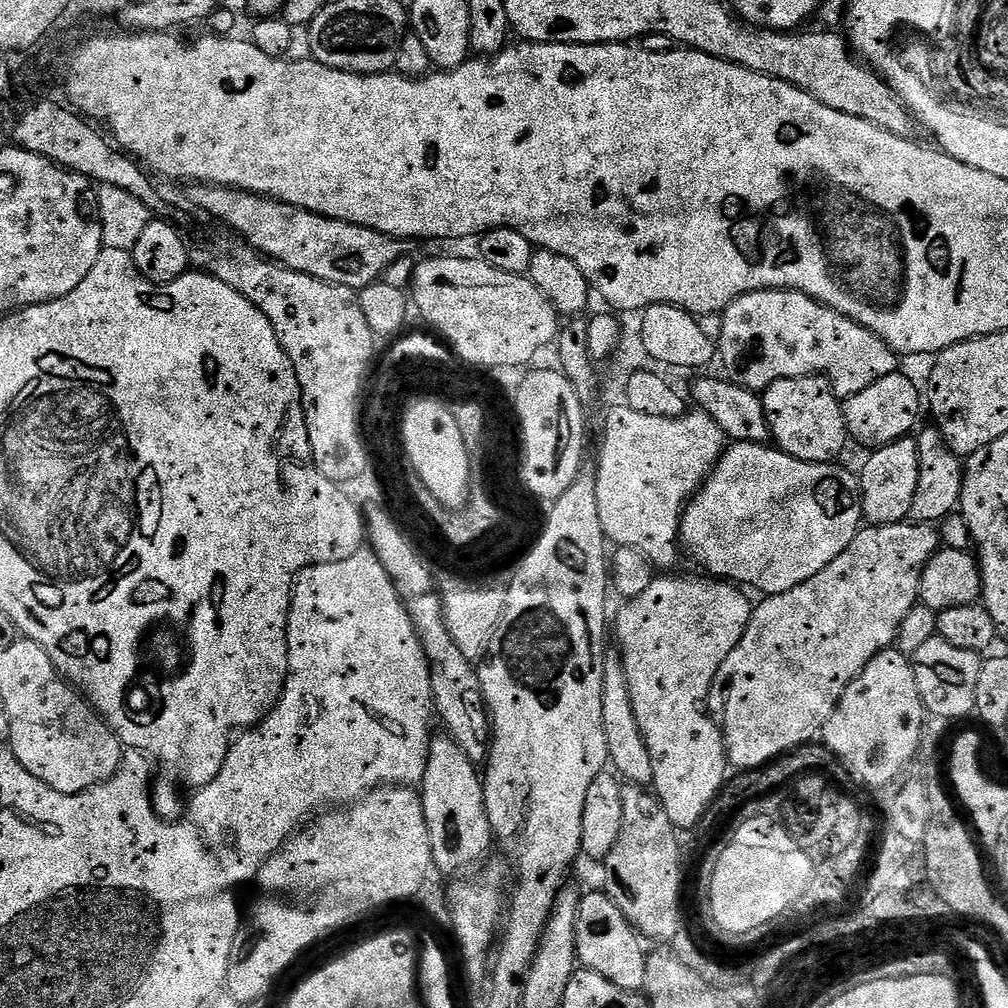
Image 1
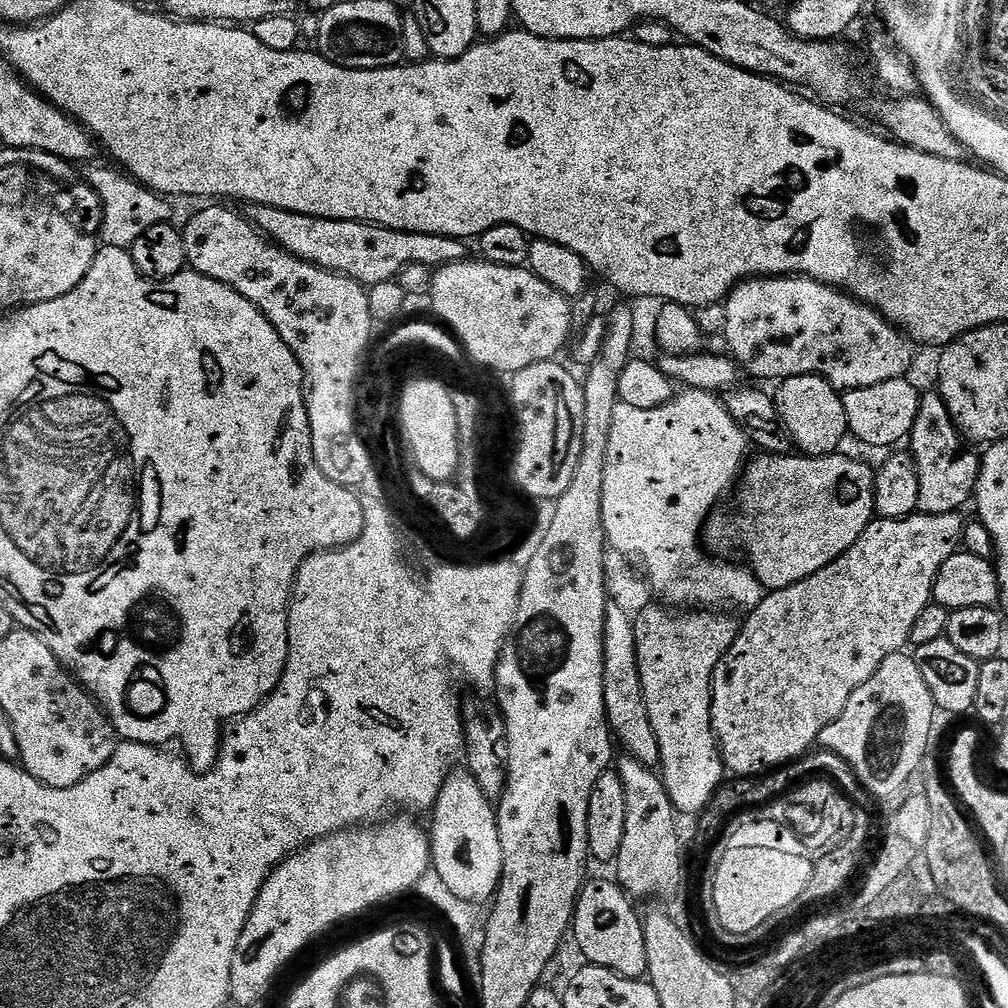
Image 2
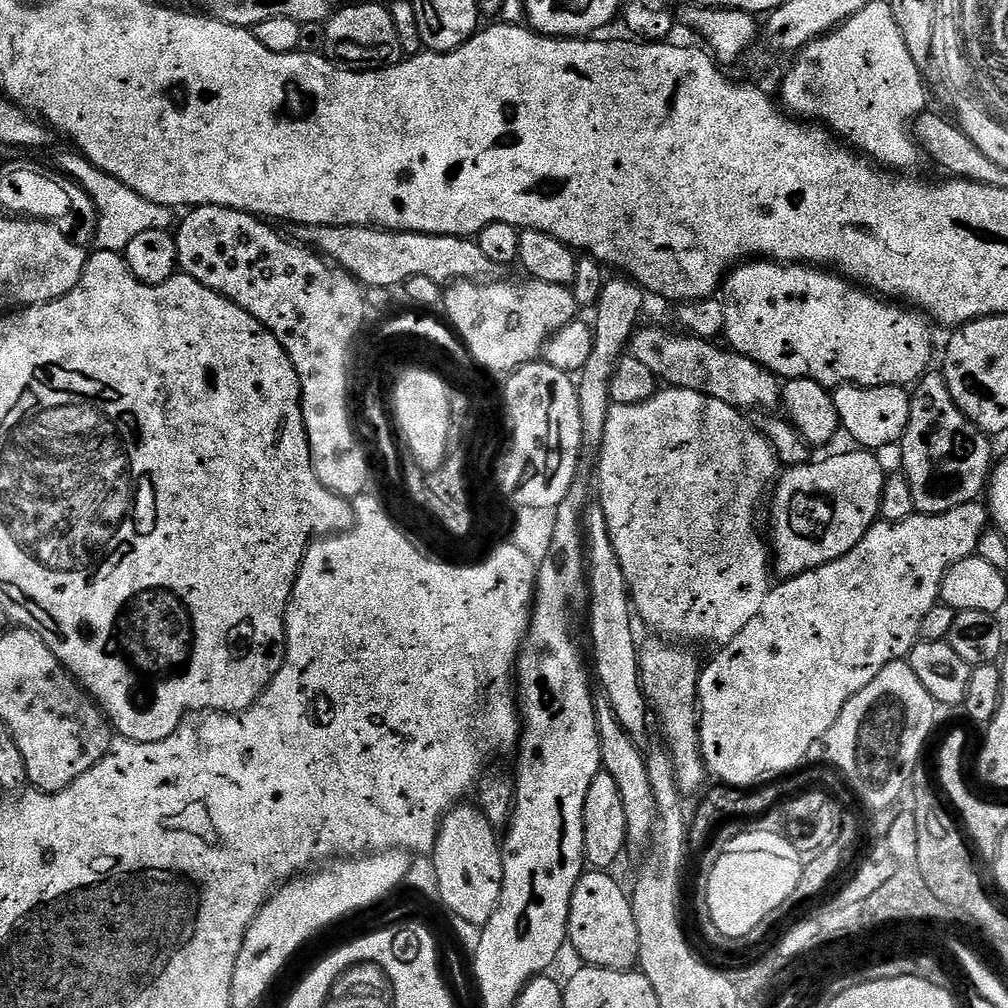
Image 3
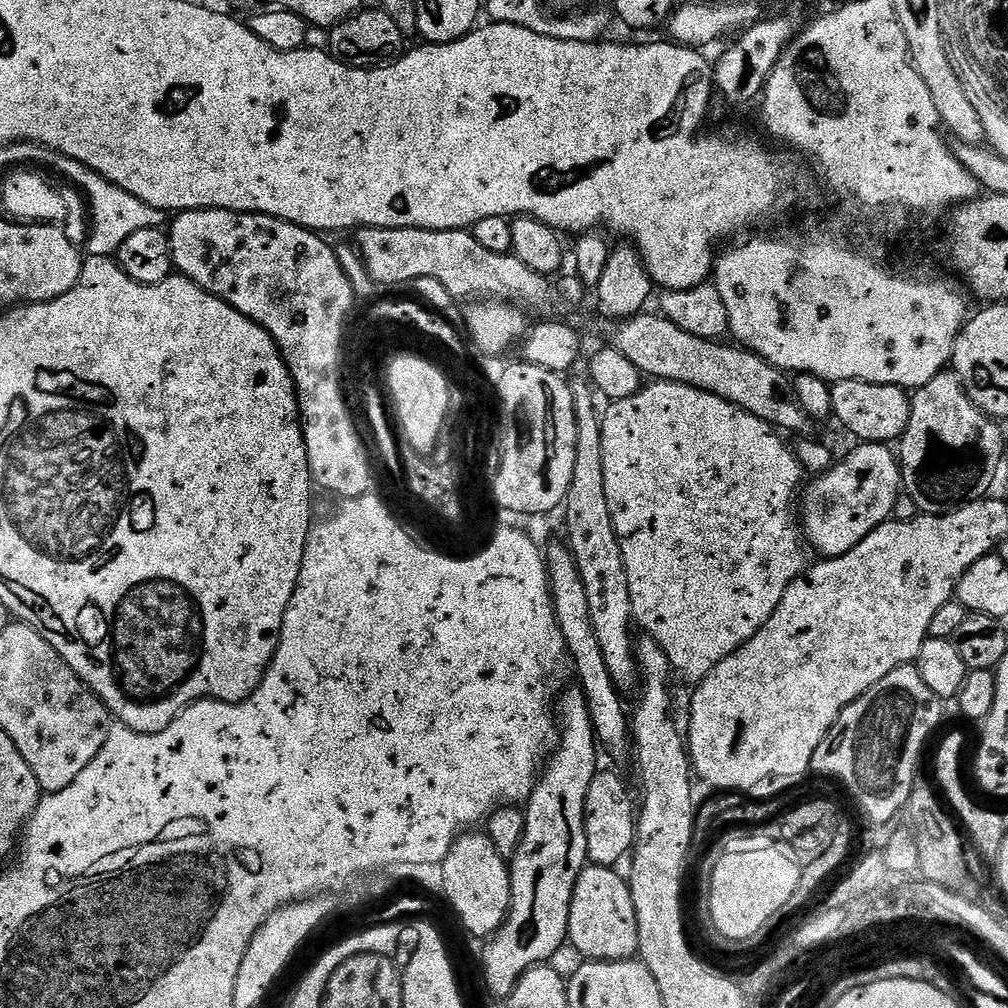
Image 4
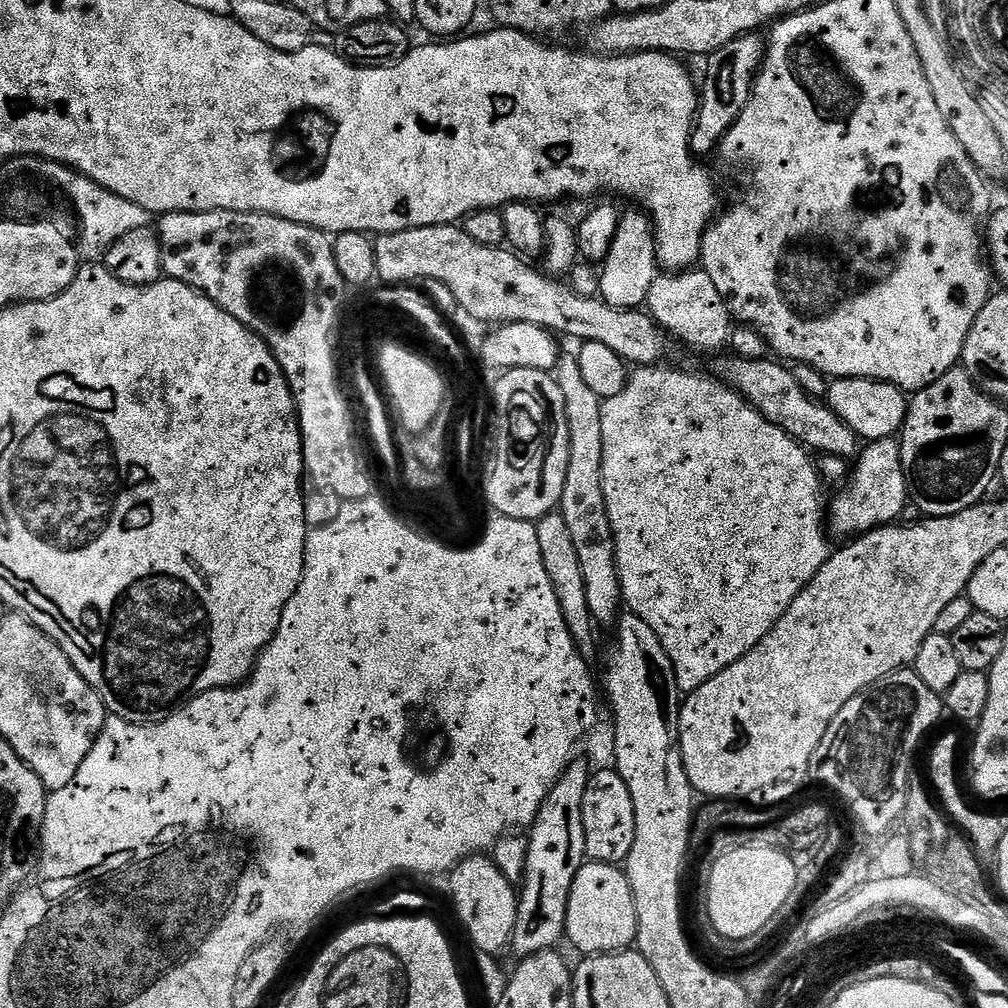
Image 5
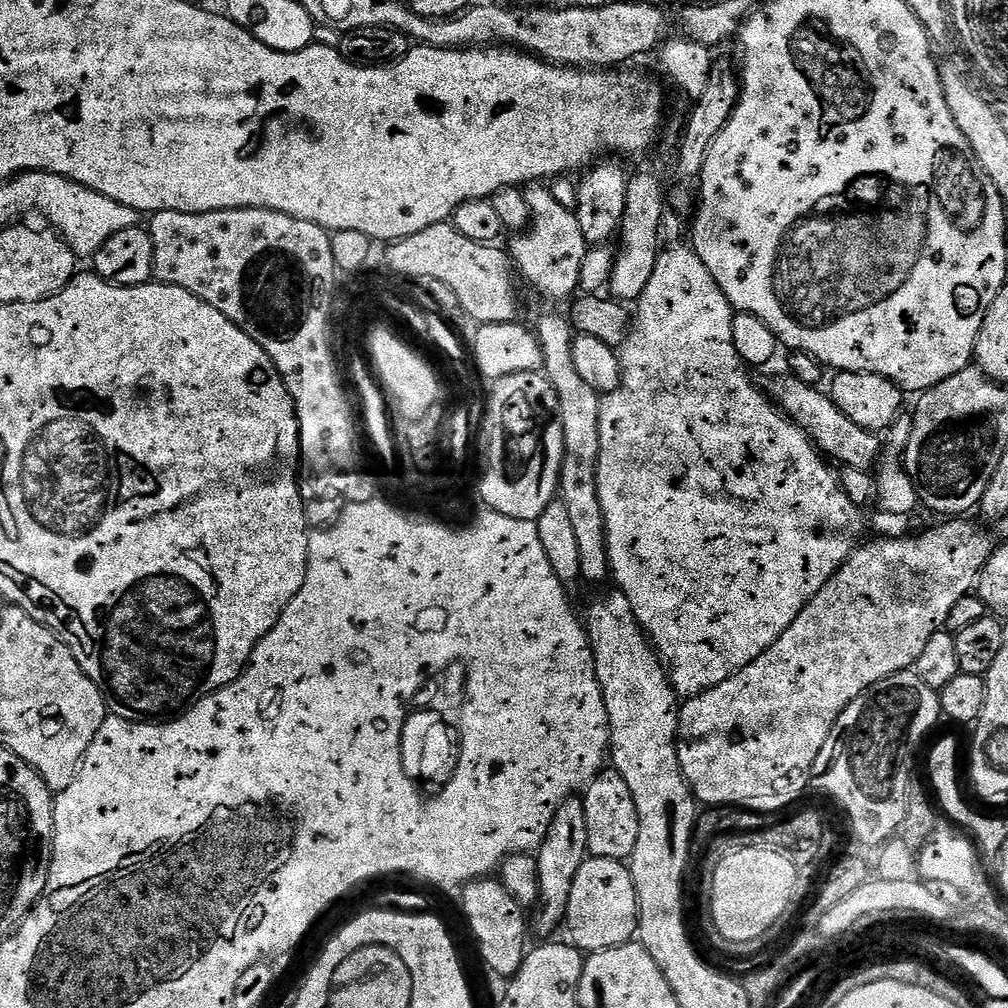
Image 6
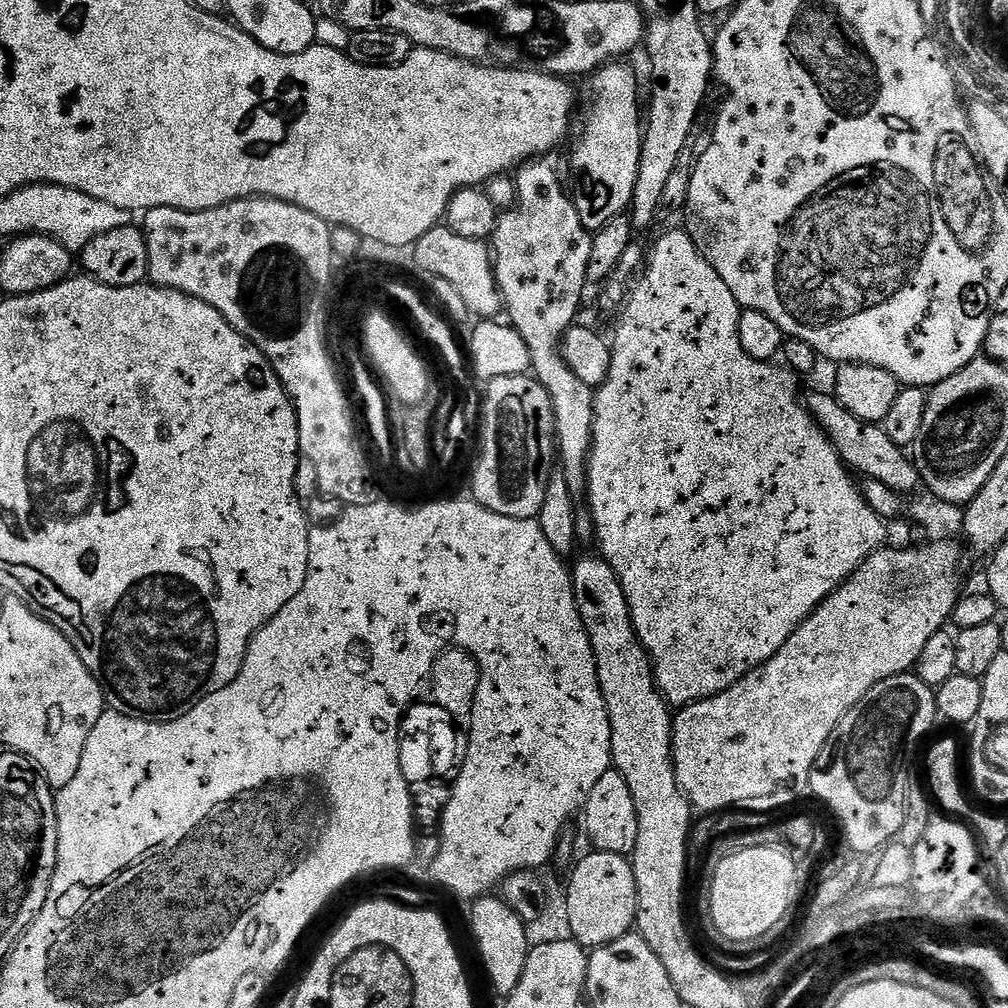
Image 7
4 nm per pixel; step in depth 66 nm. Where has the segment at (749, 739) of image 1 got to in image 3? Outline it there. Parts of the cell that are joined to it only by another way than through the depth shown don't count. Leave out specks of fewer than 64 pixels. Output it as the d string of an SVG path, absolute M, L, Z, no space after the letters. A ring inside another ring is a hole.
M973 502L963 504L949 512L943 512L937 516L913 514L902 521L890 521L879 519L873 524L872 529L866 533L850 550L836 561L826 565L819 565L800 576L790 577L777 583L769 592L766 602L762 604L762 610L750 622L746 622L743 630L726 645L719 649L720 652L712 661L703 665L700 674L700 753L704 759L705 769L717 776L721 785L730 788L754 788L773 778L792 774L805 763L808 751L815 749L820 739L838 722L838 714L842 714L842 706L858 694L858 690L866 690L878 673L890 662L904 660L912 647L920 640L922 630L922 618L934 610L936 604L941 603L940 591L942 590L942 578L946 578L946 570L954 566L958 561L973 555L979 546L979 540L984 532L990 528L990 513L983 503Z

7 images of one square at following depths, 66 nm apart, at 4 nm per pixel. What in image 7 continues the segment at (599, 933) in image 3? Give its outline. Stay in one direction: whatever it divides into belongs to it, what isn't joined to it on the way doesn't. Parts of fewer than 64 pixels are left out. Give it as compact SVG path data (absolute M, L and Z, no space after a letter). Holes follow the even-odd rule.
M589 851L589 856L584 856L576 864L576 869L572 872L572 877L568 880L568 909L566 915L570 922L570 930L572 931L572 939L578 941L583 948L595 950L603 944L614 942L618 938L629 935L633 931L636 923L636 879L634 878L634 870L632 869L631 859L627 856L619 856L618 854L606 854L605 852Z

